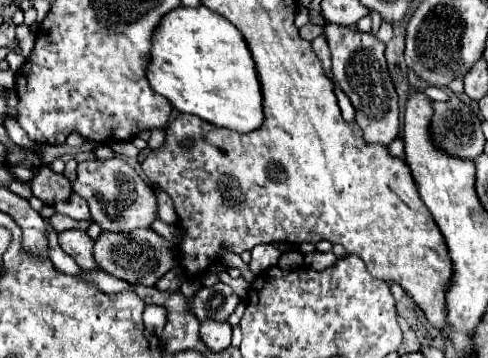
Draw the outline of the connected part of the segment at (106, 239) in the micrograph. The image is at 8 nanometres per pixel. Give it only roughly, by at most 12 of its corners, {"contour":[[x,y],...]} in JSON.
{"contour":[[102,231],[102,271],[154,285],[176,265],[174,245],[150,231]]}

